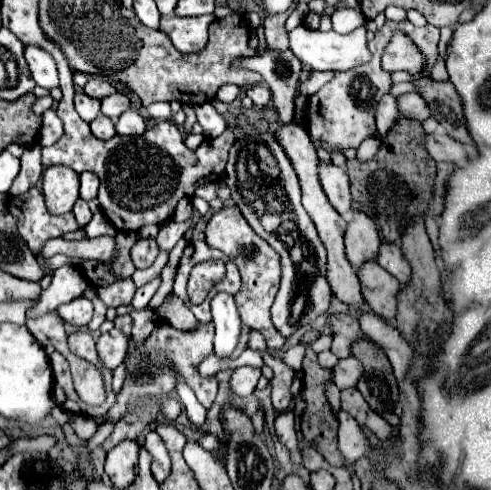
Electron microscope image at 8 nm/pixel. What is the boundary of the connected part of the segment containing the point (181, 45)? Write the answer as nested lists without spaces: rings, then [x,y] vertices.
[[[170,14],[170,16],[162,16],[160,30],[168,34],[172,44],[180,52],[192,54],[192,52],[200,52],[206,46],[208,26],[214,20],[216,20],[214,14],[204,14],[198,18],[180,18]]]

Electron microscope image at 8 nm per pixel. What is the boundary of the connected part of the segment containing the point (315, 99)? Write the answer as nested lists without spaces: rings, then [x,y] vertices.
[[[409,20],[404,22],[386,22],[384,28],[380,28],[376,32],[376,38],[370,42],[370,50],[372,50],[372,60],[364,66],[346,70],[346,72],[336,72],[334,78],[322,86],[316,94],[312,94],[308,98],[308,106],[306,106],[306,130],[308,136],[312,140],[312,144],[316,148],[324,146],[324,150],[328,152],[342,152],[346,148],[358,148],[362,144],[364,138],[370,138],[372,134],[376,134],[376,124],[374,124],[374,108],[380,102],[384,94],[390,92],[392,88],[392,74],[386,72],[380,66],[380,58],[382,52],[386,48],[386,44],[392,40],[392,34],[399,30],[402,34],[408,34],[408,38],[412,40],[412,44],[416,44],[416,48],[420,50],[420,54],[426,60],[426,66],[432,68],[438,60],[438,40],[440,40],[440,30],[434,26],[426,26],[426,28],[416,28],[412,26]]]

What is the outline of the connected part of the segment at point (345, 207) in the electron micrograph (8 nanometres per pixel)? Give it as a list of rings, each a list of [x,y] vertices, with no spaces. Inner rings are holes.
[[[320,164],[320,182],[330,204],[336,208],[338,214],[346,214],[352,210],[350,182],[344,168],[338,168],[334,164],[332,166]]]

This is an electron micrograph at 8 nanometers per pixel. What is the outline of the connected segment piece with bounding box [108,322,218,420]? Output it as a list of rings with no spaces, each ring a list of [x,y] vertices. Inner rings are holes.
[[[160,322],[156,326],[156,330],[152,332],[152,336],[144,342],[144,346],[138,352],[132,350],[132,342],[130,342],[130,352],[128,352],[128,358],[126,358],[128,378],[126,378],[122,390],[118,392],[116,404],[108,412],[108,420],[120,420],[130,408],[158,404],[158,400],[168,396],[176,386],[174,370],[184,376],[184,380],[194,390],[200,404],[210,408],[214,398],[216,398],[218,382],[216,382],[214,376],[212,378],[202,378],[196,372],[196,364],[200,364],[204,358],[208,358],[214,352],[212,350],[212,338],[214,338],[214,324],[200,324],[192,332],[180,332],[174,326]]]

